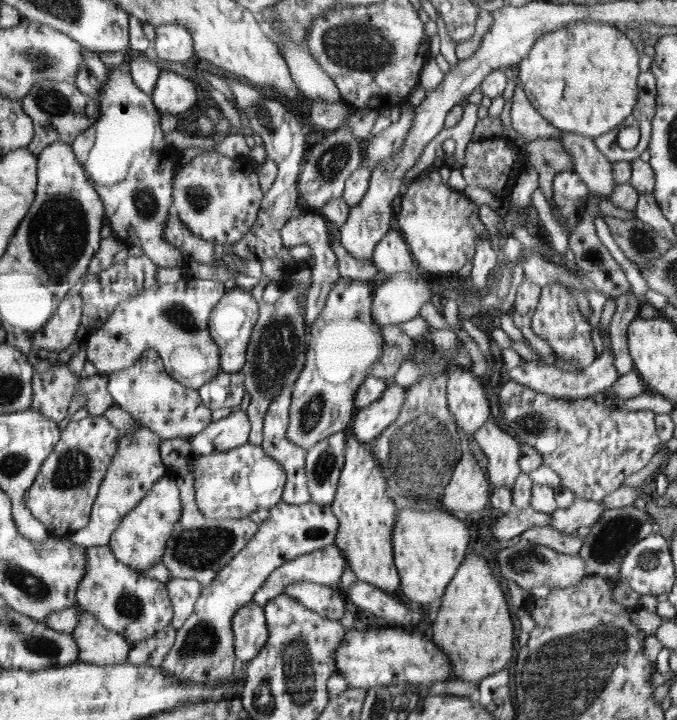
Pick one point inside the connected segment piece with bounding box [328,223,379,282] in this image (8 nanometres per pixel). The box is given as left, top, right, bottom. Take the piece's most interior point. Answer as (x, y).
(348, 267)

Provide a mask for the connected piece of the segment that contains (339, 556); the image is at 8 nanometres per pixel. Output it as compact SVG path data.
M335 544L326 546L323 549L318 549L303 556L296 557L294 560L286 561L282 566L279 566L279 568L267 578L267 581L264 582L262 588L255 594L253 600L263 607L268 601L272 601L276 596L282 595L284 588L286 588L288 584L292 584L292 582L310 582L337 587L342 576L342 571L344 571L346 567L348 567L348 562L343 551Z

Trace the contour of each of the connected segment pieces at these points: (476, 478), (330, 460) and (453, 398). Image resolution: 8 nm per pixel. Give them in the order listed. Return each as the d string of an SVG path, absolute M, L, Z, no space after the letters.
M465 450L463 460L456 466L455 477L444 489L440 505L446 512L481 512L490 502L488 480L476 462L476 451Z
M336 432L306 453L306 487L315 503L328 506L334 500L345 464L346 440L345 432Z
M451 367L447 384L447 403L457 425L470 436L490 418L490 404L477 376L462 368Z

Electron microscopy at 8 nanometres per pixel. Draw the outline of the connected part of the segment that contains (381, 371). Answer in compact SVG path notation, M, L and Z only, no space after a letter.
M397 325L384 326L382 328L385 340L384 354L374 364L370 376L391 381L399 372L403 362L414 357L414 340L400 332Z

